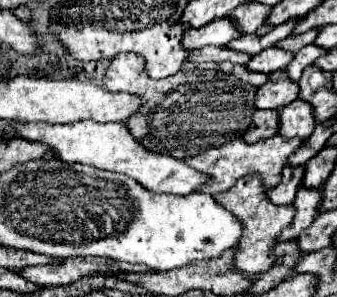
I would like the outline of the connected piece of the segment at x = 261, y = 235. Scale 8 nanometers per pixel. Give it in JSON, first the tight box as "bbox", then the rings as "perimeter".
{"bbox":[213,174,295,276],"perimeter":[[[257,174],[243,176],[235,182],[235,186],[223,194],[213,194],[213,198],[231,214],[235,214],[243,222],[243,238],[239,238],[237,252],[235,252],[235,270],[241,274],[253,276],[269,270],[275,262],[273,246],[277,244],[277,236],[283,228],[287,228],[293,222],[295,208],[293,206],[275,206],[269,202],[265,194],[265,186],[261,184]]]}

